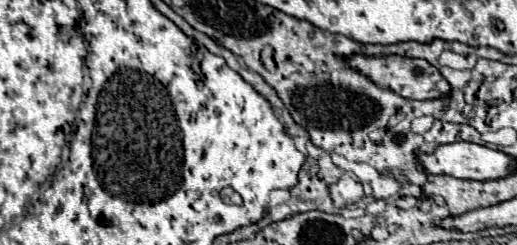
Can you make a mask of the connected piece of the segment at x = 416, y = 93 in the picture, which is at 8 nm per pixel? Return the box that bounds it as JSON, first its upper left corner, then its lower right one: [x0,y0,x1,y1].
[346,53,450,99]

